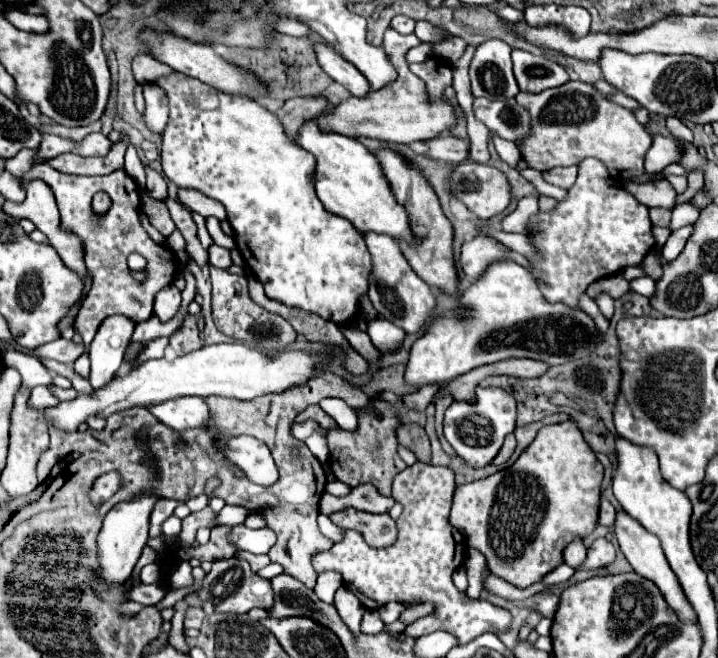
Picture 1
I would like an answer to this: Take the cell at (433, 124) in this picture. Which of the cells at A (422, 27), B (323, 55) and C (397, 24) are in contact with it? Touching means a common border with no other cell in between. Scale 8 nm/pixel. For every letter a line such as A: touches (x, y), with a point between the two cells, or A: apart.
A: touches (417, 37)
B: touches (361, 97)
C: touches (400, 33)

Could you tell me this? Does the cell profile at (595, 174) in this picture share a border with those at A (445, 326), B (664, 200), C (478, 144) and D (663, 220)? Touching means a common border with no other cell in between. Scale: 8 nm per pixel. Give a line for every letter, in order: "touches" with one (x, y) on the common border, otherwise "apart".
A: touches (545, 297)
B: touches (634, 197)
C: apart
D: touches (649, 216)

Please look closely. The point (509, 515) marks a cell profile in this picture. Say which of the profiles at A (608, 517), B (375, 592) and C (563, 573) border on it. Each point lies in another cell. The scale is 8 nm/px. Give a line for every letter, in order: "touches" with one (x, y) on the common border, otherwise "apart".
A: touches (598, 512)
B: touches (451, 523)
C: touches (550, 570)

